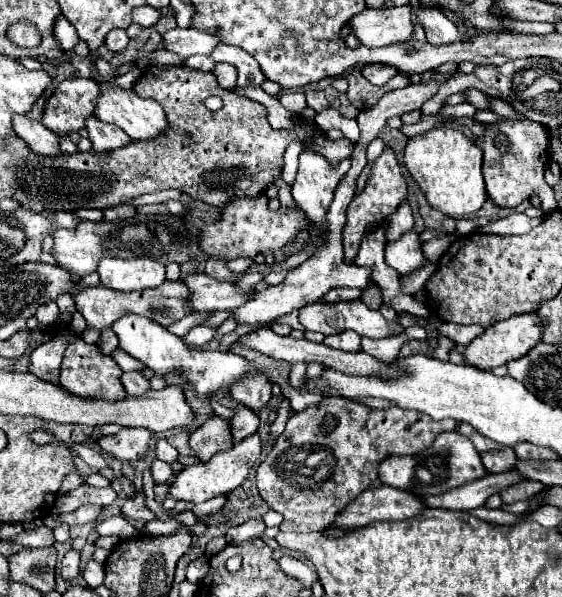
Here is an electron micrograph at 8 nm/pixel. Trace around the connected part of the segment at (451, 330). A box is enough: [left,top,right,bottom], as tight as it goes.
[437,323,483,347]

